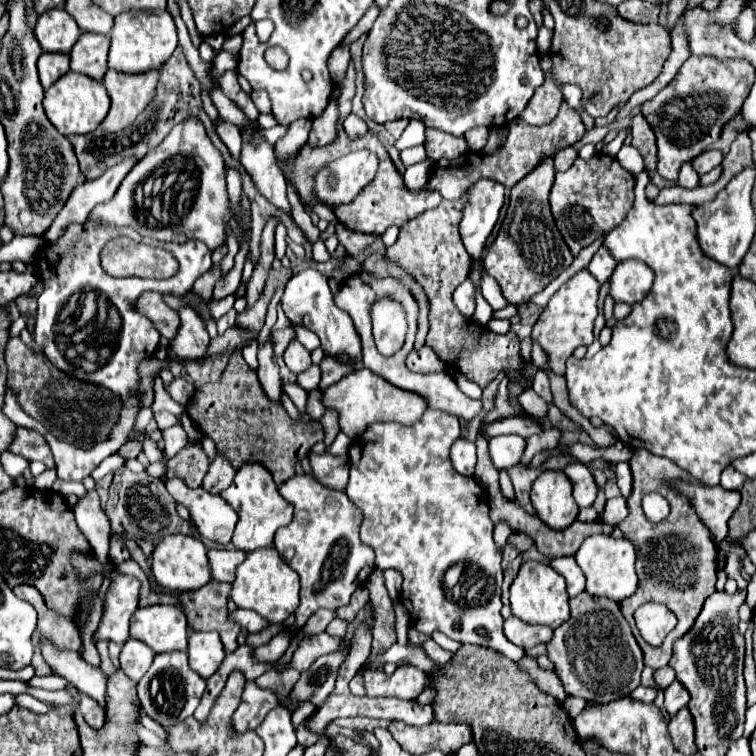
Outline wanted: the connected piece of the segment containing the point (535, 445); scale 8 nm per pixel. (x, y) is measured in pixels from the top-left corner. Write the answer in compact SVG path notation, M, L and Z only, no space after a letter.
M547 430L547 432L541 432L541 434L535 434L535 436L525 438L527 446L525 446L525 452L523 452L519 464L529 464L531 458L533 458L537 452L541 452L541 450L545 450L545 448L549 450L549 448L557 446L559 438L561 438L559 430Z

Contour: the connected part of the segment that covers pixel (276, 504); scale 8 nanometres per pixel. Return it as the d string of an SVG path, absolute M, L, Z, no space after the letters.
M243 464L235 474L233 484L221 492L221 498L227 500L239 516L233 532L233 546L247 554L257 548L271 548L275 532L293 520L291 504L279 496L271 474L261 464Z

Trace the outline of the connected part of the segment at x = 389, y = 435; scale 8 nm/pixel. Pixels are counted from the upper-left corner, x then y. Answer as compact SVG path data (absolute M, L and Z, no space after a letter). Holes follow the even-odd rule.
M427 410L425 414L423 414L423 418L417 422L417 424L413 424L413 426L403 426L403 424L397 424L397 422L377 422L377 424L371 424L367 430L365 430L365 434L361 436L361 442L363 442L363 446L351 446L349 448L349 460L351 460L351 478L349 478L349 484L347 484L347 490L345 490L345 494L351 498L351 502L355 504L355 506L359 506L361 510L363 510L363 524L361 524L361 540L363 540L363 544L369 544L373 550L375 550L375 564L377 564L377 568L379 570L387 570L387 568L395 568L395 570L399 570L401 574L403 574L403 590L401 590L401 596L399 596L399 600L403 602L403 606L407 608L407 612L409 612L409 616L411 616L411 624L413 624L413 628L417 628L421 634L427 634L427 636L431 636L433 632L443 632L445 636L449 636L449 638L453 638L453 640L457 640L457 642L469 642L469 644L477 644L477 646L485 646L485 648L491 648L491 650L495 650L495 652L499 652L499 654L503 654L503 656L507 656L509 660L519 660L519 658L523 658L525 656L525 650L523 648L519 648L519 646L515 646L515 644L511 644L509 640L507 640L507 636L503 634L503 616L501 616L501 584L503 584L503 568L501 568L501 552L495 548L495 542L493 542L493 522L489 520L489 506L487 506L487 494L483 492L483 486L475 480L475 478L469 478L469 476L463 476L463 474L459 474L453 466L451 466L451 460L449 460L449 448L451 448L451 444L455 442L459 438L459 420L455 418L455 416L451 416L451 414L447 414L447 412L439 412L439 410ZM459 562L469 562L469 564L475 564L475 566L479 566L487 576L491 576L493 580L495 580L495 604L491 606L491 624L487 626L487 618L483 618L485 622L465 622L465 620L471 620L469 616L473 616L473 612L475 610L463 610L463 608L459 608L455 602L449 602L447 600L447 596L445 596L445 590L443 590L443 576L445 576L445 572L453 566L453 564L459 564Z

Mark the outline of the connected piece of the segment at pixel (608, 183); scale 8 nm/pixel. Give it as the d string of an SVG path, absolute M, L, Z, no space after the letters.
M595 154L589 160L577 156L569 170L555 174L549 194L551 214L573 256L589 246L601 232L609 232L615 224L625 220L625 214L633 204L633 186L633 174L605 154Z

